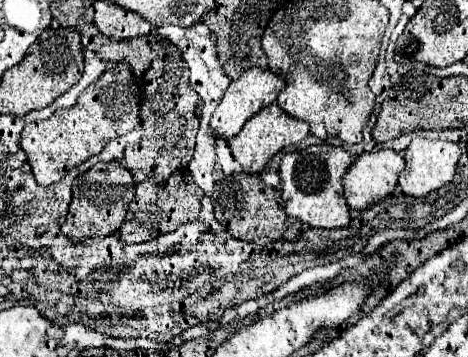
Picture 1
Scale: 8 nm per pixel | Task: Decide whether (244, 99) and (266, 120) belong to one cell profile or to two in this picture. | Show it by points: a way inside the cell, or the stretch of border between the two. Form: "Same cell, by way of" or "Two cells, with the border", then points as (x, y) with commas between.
Two cells, with the border (227, 141), (238, 135), (238, 132), (242, 131), (243, 125), (253, 115), (257, 115), (262, 108), (269, 107), (270, 104), (277, 101)

